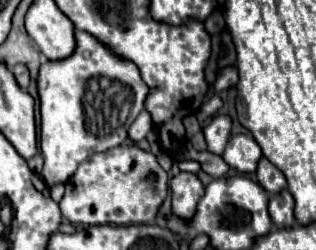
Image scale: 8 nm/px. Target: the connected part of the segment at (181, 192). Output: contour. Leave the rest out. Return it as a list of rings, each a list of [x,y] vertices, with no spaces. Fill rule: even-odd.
[[[179,173],[169,181],[173,213],[181,219],[189,219],[195,213],[197,201],[203,197],[203,183],[195,173]]]

